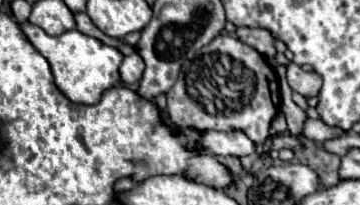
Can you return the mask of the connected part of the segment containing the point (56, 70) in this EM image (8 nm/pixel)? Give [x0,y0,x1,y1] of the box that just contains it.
[21,23,123,105]

